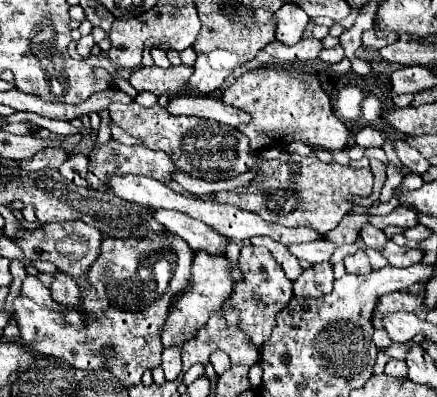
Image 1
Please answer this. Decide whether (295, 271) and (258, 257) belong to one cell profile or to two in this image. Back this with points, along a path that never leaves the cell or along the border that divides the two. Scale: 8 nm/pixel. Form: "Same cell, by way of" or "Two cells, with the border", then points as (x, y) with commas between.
Two cells, with the border (249, 242), (254, 246), (266, 247), (272, 253), (274, 260), (286, 273), (288, 280), (291, 280), (293, 283)

